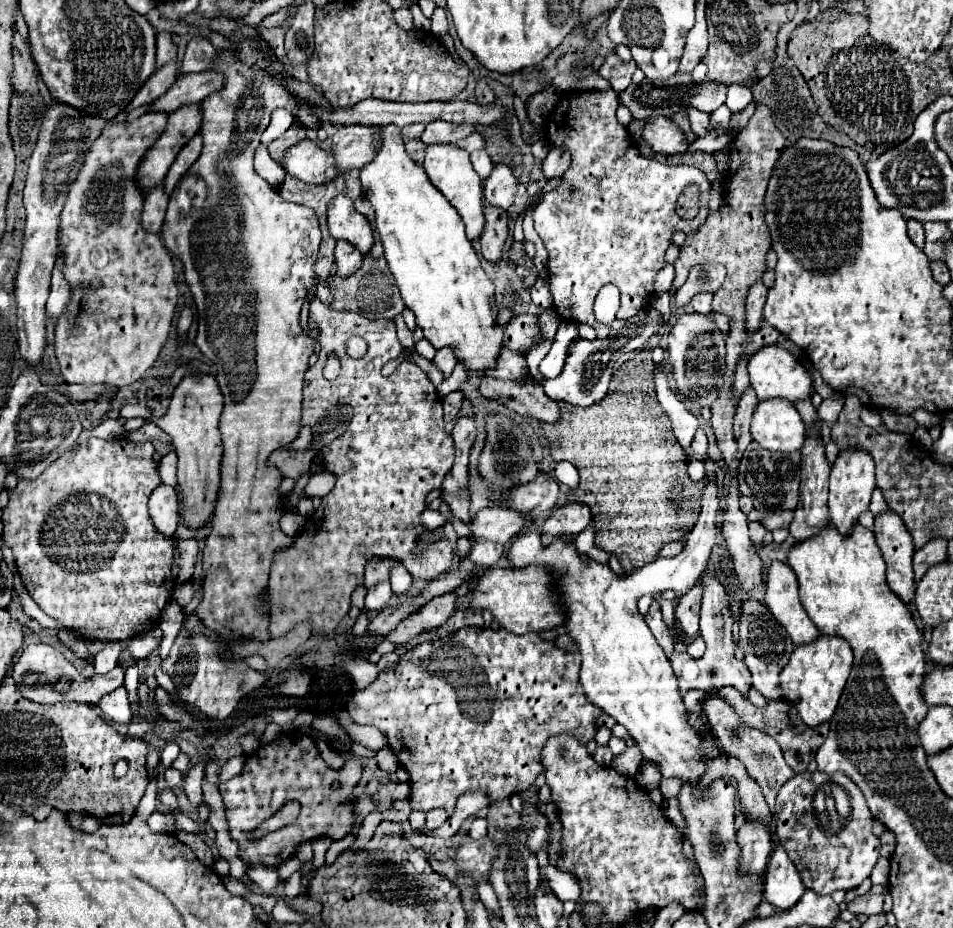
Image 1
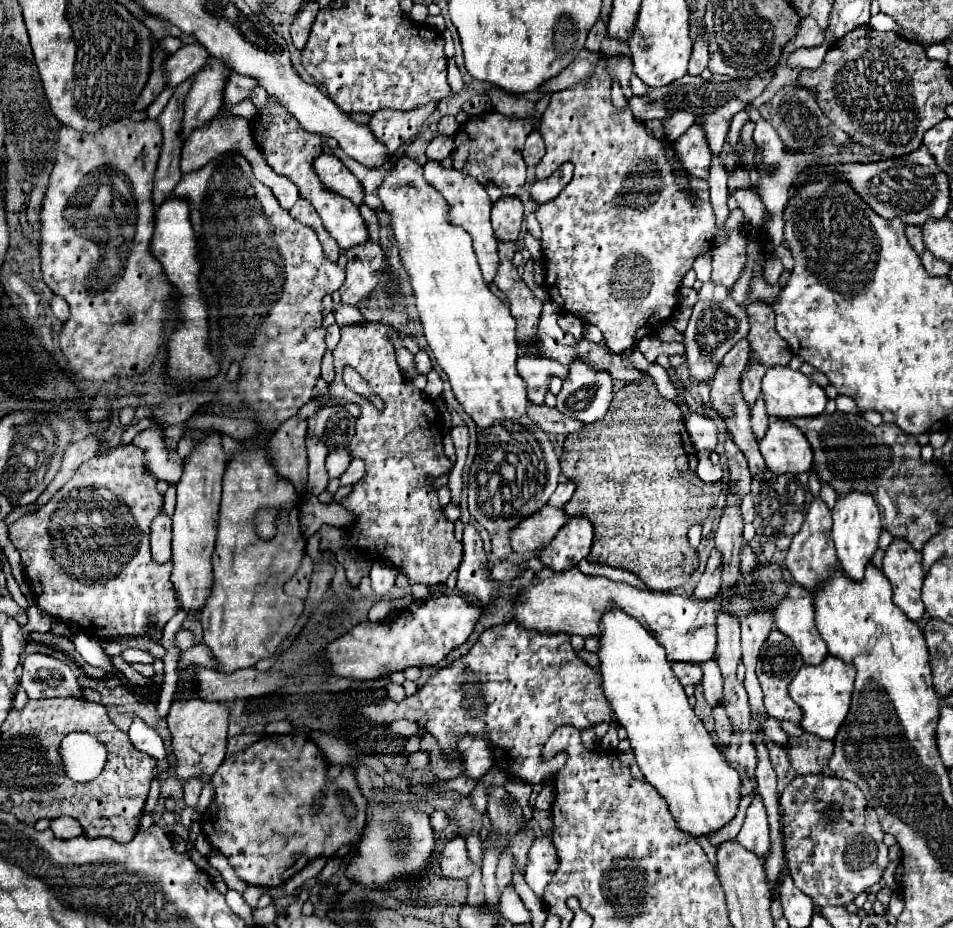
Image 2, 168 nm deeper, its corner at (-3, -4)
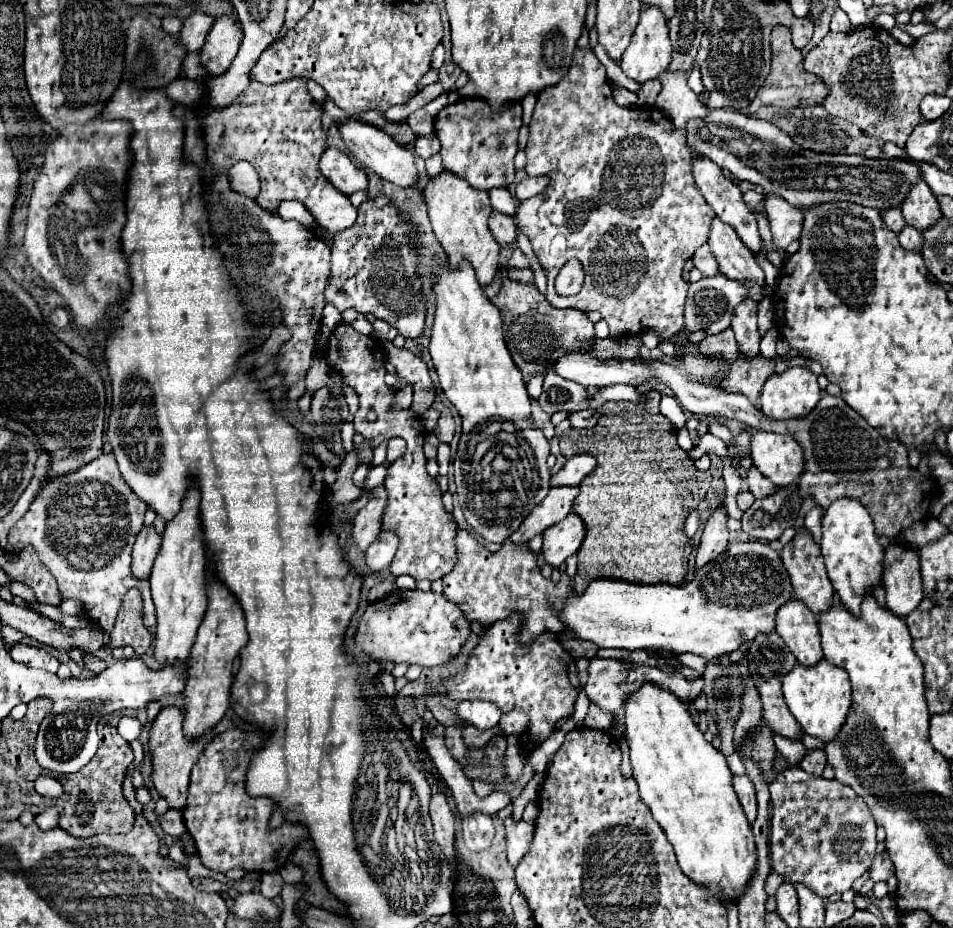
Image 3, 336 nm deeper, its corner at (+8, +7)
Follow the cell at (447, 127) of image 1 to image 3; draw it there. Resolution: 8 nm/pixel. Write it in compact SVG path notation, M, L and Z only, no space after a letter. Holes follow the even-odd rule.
M423 135L423 137L417 137L415 141L415 151L421 159L427 159L431 155L435 155L439 151L439 143L437 143L437 137L435 135Z

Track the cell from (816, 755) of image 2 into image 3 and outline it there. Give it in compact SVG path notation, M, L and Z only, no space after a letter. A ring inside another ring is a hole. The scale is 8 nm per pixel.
M817 747L817 749L811 749L811 751L807 751L807 753L803 755L803 759L801 759L799 767L801 767L801 769L805 769L807 773L821 775L821 773L823 773L825 763L827 763L827 761L825 761L825 751L823 751L821 747Z

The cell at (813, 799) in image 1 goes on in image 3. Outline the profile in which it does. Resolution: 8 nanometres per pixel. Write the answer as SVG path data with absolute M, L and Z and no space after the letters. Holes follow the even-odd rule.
M789 767L785 771L779 771L775 775L775 779L769 783L769 791L771 791L771 839L769 839L769 847L771 847L771 867L773 871L777 871L779 875L783 875L785 881L789 883L803 883L809 889L813 889L813 893L817 893L819 897L827 899L833 893L845 893L847 889L851 889L851 885L855 883L855 879L859 879L865 871L869 871L873 857L875 857L875 847L877 847L877 839L875 839L875 821L867 809L867 803L845 783L837 783L837 779L825 779L825 777L817 777L817 775L809 775L807 771L801 771L801 767Z

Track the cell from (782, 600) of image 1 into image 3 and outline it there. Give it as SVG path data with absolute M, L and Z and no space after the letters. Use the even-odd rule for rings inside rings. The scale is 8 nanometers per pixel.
M793 597L777 611L775 631L783 637L801 665L815 665L823 657L817 615L813 615L813 611L809 611L801 599Z

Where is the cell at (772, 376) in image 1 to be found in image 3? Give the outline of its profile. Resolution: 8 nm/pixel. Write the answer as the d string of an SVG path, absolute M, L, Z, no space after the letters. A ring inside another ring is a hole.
M789 367L783 373L771 373L761 391L761 411L771 419L791 419L807 415L821 399L817 375L807 367Z

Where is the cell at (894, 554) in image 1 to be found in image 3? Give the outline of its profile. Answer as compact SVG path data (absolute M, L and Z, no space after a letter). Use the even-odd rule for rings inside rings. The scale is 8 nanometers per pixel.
M903 545L885 547L885 579L883 587L887 593L887 607L907 617L923 599L919 555L915 549Z

